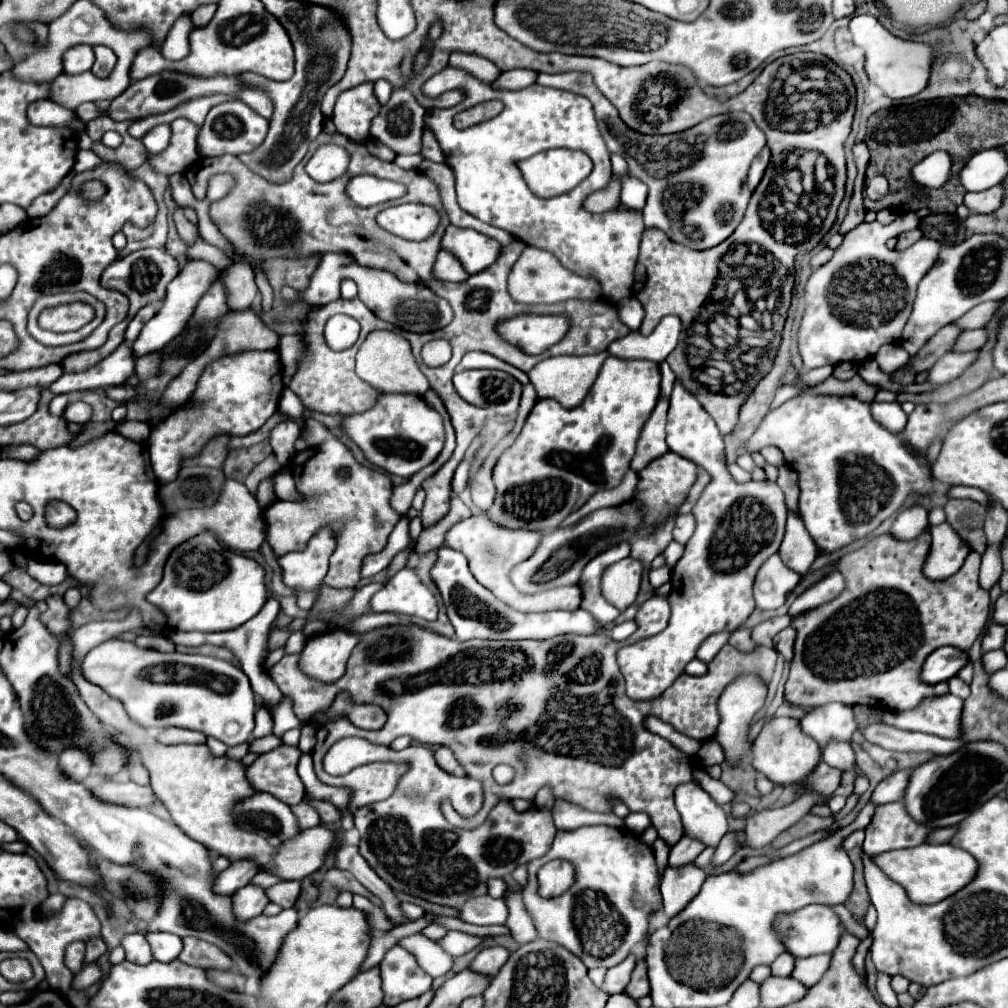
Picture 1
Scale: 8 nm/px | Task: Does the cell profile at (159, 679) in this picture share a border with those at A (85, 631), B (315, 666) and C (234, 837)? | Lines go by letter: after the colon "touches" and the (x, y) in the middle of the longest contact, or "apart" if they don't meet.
A: touches (95, 646)
B: apart
C: touches (111, 696)

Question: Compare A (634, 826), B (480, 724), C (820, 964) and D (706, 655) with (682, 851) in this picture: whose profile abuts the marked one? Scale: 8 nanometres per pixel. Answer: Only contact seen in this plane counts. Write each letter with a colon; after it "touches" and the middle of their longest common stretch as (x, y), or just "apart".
A: apart
B: touches (678, 840)
C: apart
D: apart

